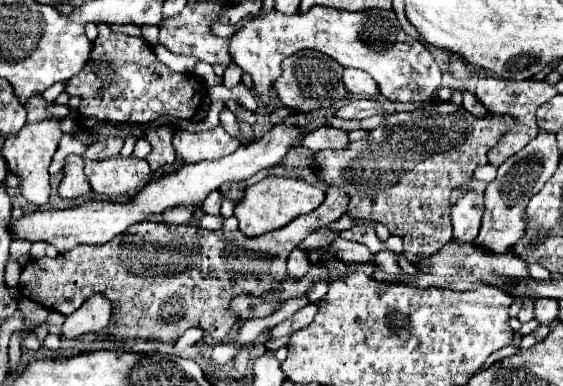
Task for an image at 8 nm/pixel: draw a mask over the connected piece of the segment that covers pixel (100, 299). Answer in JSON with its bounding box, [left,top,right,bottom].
[62,294,112,338]

